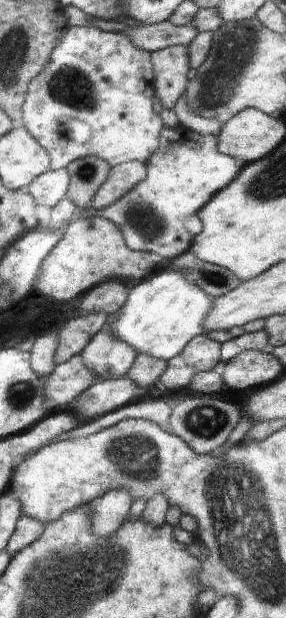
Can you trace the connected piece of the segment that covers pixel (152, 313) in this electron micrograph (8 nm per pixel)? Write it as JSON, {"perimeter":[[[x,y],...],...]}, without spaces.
{"perimeter":[[[168,270],[132,286],[121,307],[119,317],[111,326],[115,338],[120,338],[141,353],[166,360],[182,353],[192,338],[205,334],[207,317],[215,306],[215,297],[208,295],[178,270]]]}

